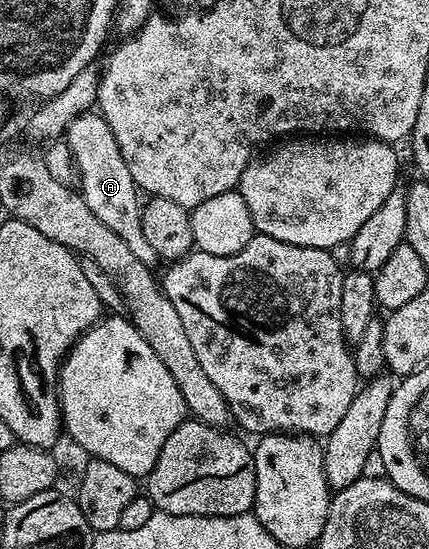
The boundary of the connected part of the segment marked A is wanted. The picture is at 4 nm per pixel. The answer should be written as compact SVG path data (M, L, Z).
M98 112L79 114L69 124L65 135L67 150L75 157L75 170L79 173L77 189L83 195L85 204L89 204L89 212L105 224L127 247L137 255L141 264L152 268L158 267L161 260L156 250L148 244L144 230L141 229L141 191L135 185L133 175L129 173L129 164L125 164L125 156L121 156L121 148L117 148L117 136L113 136L113 128Z

